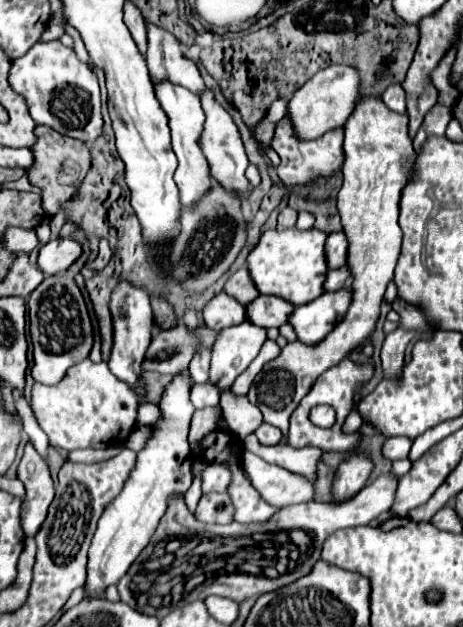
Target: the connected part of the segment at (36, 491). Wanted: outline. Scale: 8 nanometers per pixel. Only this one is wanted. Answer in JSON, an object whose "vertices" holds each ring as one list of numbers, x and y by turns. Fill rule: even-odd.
{"vertices":[[30,442,24,450,22,462,18,464,18,478,26,486,26,498,22,500,22,528,26,536,34,536,54,498,54,486,46,460]]}

